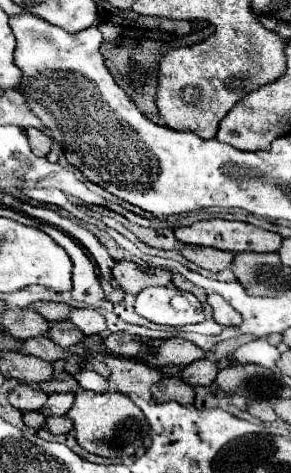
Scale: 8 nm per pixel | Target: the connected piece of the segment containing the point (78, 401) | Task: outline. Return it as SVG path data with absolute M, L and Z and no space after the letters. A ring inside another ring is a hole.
M80 391L76 393L72 409L66 413L66 417L74 423L74 437L80 447L84 447L88 453L100 455L100 457L128 457L134 455L136 449L142 445L142 441L148 437L148 421L140 407L136 407L128 395L122 395L118 391Z

